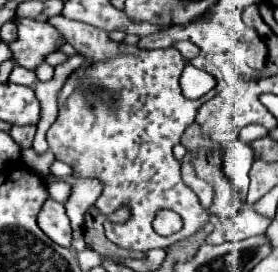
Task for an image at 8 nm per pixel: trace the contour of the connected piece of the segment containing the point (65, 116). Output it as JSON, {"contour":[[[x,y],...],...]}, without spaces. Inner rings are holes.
{"contour":[[[55,16],[49,22],[65,36],[65,40],[79,54],[87,56],[89,62],[83,64],[79,70],[75,70],[69,76],[69,80],[65,82],[63,90],[59,92],[59,118],[47,130],[47,142],[49,142],[49,148],[57,160],[73,166],[75,176],[95,176],[95,178],[103,180],[105,188],[97,200],[97,210],[103,216],[113,214],[123,204],[127,204],[131,208],[131,220],[129,222],[125,222],[125,224],[105,222],[103,224],[107,238],[111,242],[115,242],[117,246],[123,246],[127,250],[147,252],[151,248],[163,248],[163,246],[169,246],[181,238],[195,234],[207,222],[209,212],[201,206],[201,220],[199,220],[199,198],[181,180],[181,164],[173,156],[173,148],[180,143],[185,128],[195,120],[197,108],[225,88],[225,80],[223,80],[221,70],[203,54],[193,58],[191,64],[199,70],[209,72],[217,80],[217,86],[211,92],[207,92],[205,96],[201,96],[197,100],[189,100],[183,96],[181,84],[179,84],[181,72],[185,68],[185,62],[183,62],[183,56],[179,50],[175,50],[175,48],[141,50],[136,45],[109,42],[109,34],[105,30],[99,30],[95,26],[75,22],[75,20],[69,20],[63,16]],[[159,208],[171,208],[177,214],[181,214],[183,230],[179,230],[171,236],[159,236],[151,226]]]}

